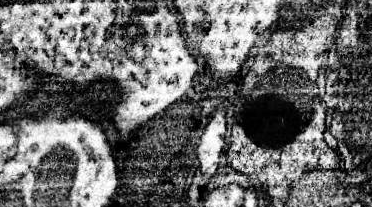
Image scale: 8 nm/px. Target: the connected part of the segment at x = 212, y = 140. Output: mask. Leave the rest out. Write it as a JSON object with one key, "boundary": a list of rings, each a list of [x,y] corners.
{"boundary":[[[218,107],[218,111],[212,115],[210,123],[206,125],[202,139],[198,143],[198,149],[196,149],[198,161],[200,161],[200,171],[208,179],[212,179],[218,171],[220,155],[226,145],[224,137],[226,137],[226,117],[224,117],[224,107]]]}

